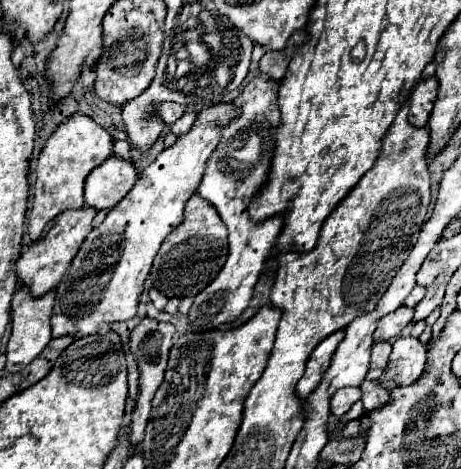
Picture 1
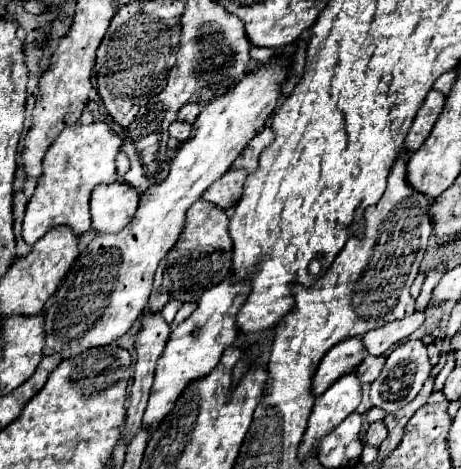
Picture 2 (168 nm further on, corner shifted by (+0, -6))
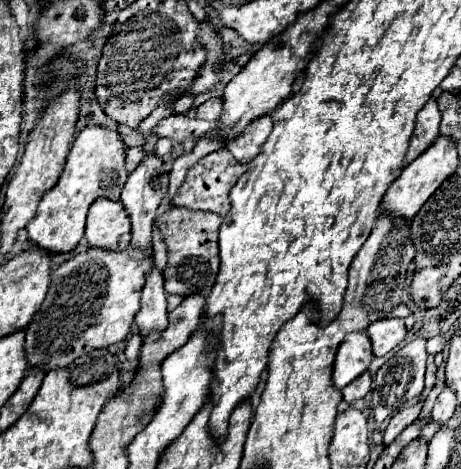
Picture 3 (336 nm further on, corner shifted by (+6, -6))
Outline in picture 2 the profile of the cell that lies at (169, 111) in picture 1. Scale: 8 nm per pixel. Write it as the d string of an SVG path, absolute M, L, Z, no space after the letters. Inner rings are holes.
M186 104L182 110L178 110L178 120L194 124L194 120L196 120L198 114L200 114L200 106L198 104Z

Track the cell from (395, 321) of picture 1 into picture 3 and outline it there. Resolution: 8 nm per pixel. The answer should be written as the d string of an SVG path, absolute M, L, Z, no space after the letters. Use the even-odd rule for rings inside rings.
M394 318L394 320L376 320L368 326L366 332L372 340L374 356L384 356L404 340L406 326L404 326L404 320L398 320L398 318Z

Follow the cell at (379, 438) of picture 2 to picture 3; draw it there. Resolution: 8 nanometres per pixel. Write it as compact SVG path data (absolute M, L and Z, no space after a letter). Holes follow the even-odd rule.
M418 402L414 406L408 406L408 408L402 408L400 412L396 412L394 418L390 418L388 428L384 430L384 442L390 444L406 426L410 426L412 422L416 422L416 418L420 416L422 408L424 408L424 402Z

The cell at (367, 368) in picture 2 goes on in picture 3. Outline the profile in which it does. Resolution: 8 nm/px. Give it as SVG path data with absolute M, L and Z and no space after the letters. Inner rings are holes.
M364 372L362 376L358 376L354 382L350 382L342 394L344 394L344 400L346 402L354 402L354 400L360 400L364 398L372 388L372 378L370 378L370 372Z

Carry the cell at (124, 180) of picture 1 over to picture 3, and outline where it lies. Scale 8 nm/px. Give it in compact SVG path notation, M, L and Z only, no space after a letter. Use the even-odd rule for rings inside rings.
M96 200L88 212L86 240L90 248L124 250L130 244L130 220L120 202Z

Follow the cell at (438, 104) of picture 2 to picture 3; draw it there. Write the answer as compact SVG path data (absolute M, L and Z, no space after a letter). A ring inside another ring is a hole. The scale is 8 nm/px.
M430 98L426 102L426 106L418 112L416 118L416 128L410 140L410 148L408 154L404 158L404 164L410 164L412 160L416 160L428 146L432 146L436 142L438 134L438 126L440 126L440 110L434 98Z

